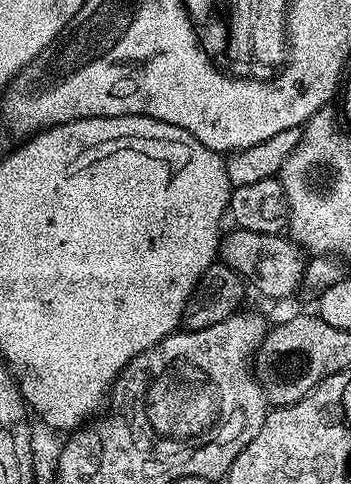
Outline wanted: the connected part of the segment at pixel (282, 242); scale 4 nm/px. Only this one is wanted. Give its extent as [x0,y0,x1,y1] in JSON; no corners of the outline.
[219,229,306,299]

